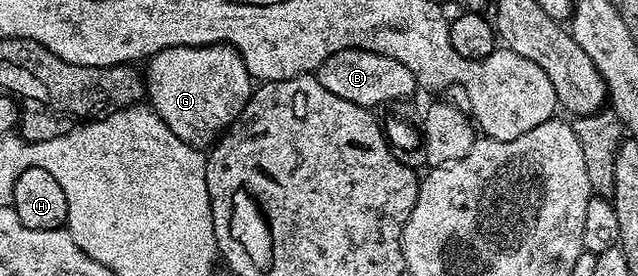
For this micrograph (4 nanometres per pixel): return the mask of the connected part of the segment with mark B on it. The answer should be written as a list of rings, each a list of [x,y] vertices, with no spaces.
[[[356,47],[333,50],[318,72],[320,84],[337,97],[346,101],[354,101],[354,105],[362,105],[369,109],[377,109],[383,103],[396,103],[399,99],[408,99],[418,91],[414,73],[402,65],[402,61],[394,61],[390,57],[382,57],[378,53],[359,51]]]

